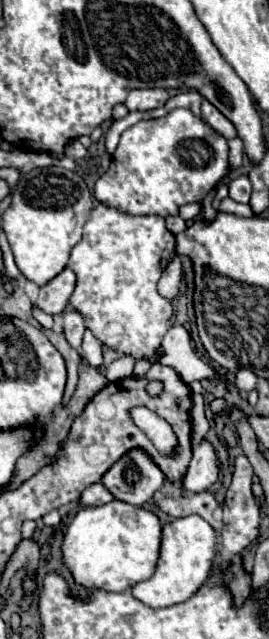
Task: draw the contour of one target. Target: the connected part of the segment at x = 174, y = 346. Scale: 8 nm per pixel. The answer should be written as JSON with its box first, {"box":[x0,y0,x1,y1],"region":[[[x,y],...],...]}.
{"box":[158,324,214,384],"region":[[[178,324],[166,332],[158,362],[172,366],[186,384],[190,384],[194,380],[212,380],[214,378],[214,370],[194,354],[188,330]]]}

